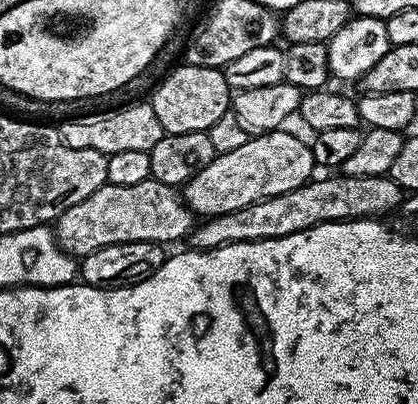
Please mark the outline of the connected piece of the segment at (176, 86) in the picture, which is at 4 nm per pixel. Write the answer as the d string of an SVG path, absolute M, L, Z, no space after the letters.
M178 64L163 78L152 92L150 103L169 135L209 131L228 114L232 104L233 90L227 85L225 72L216 66L191 66Z

